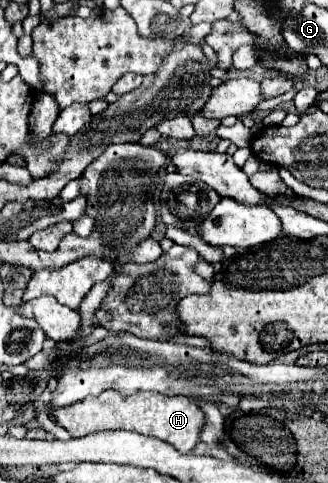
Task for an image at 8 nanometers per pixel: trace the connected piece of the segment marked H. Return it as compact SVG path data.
M105 390L99 396L89 396L77 404L55 408L49 418L63 426L71 436L87 436L99 430L131 430L137 434L147 434L153 438L159 438L171 446L175 446L179 452L187 454L199 444L199 434L205 426L205 414L187 396L165 396L159 392L137 392L131 396L123 396L113 390Z

